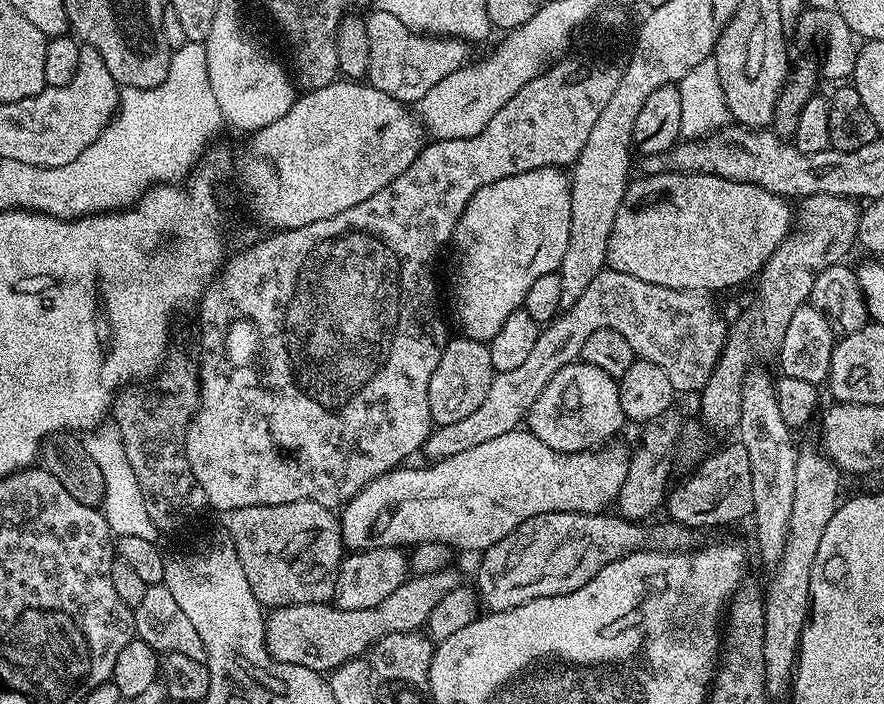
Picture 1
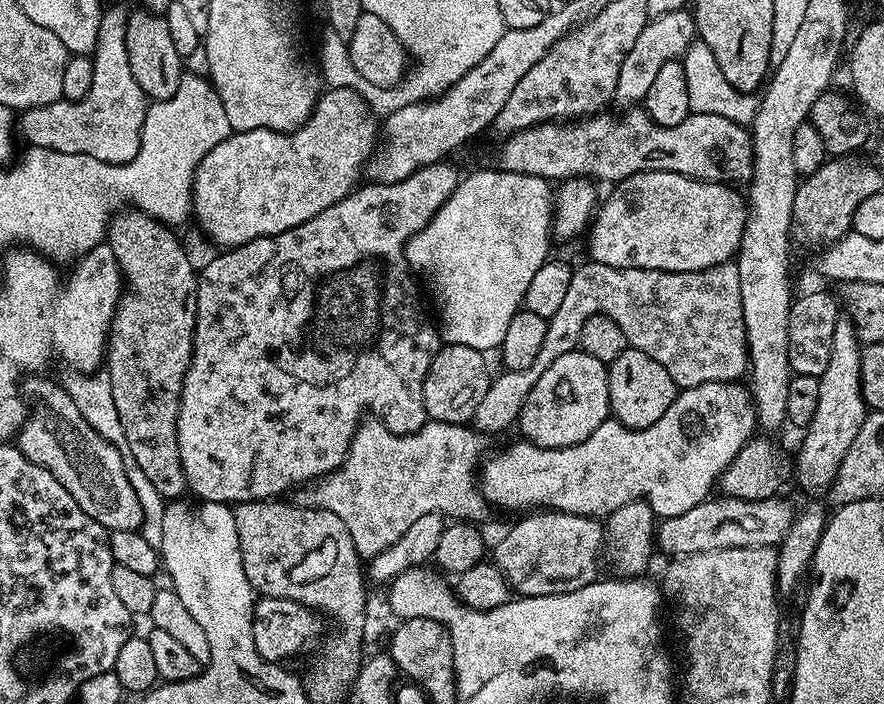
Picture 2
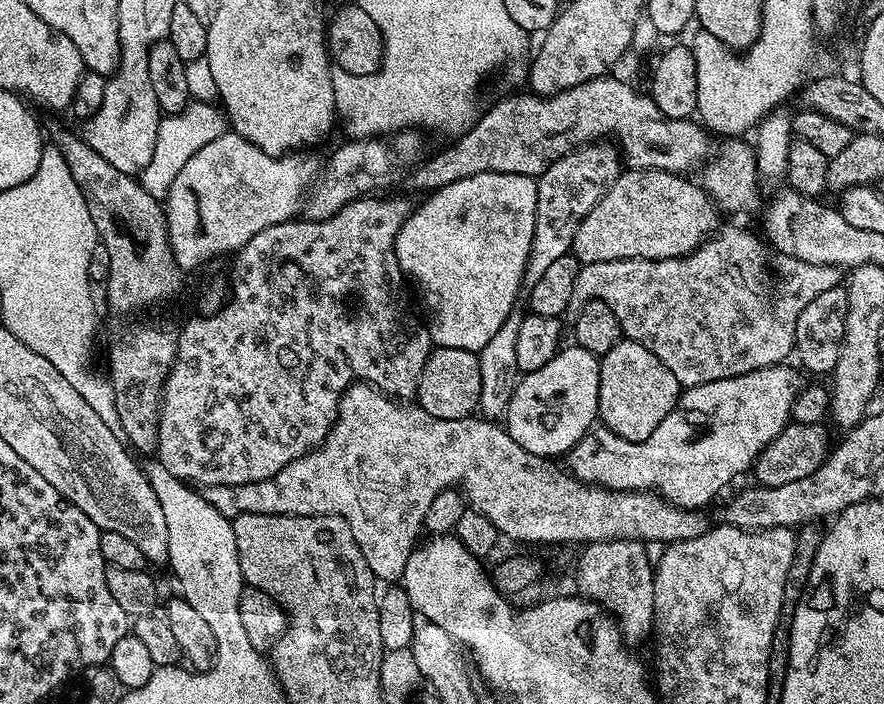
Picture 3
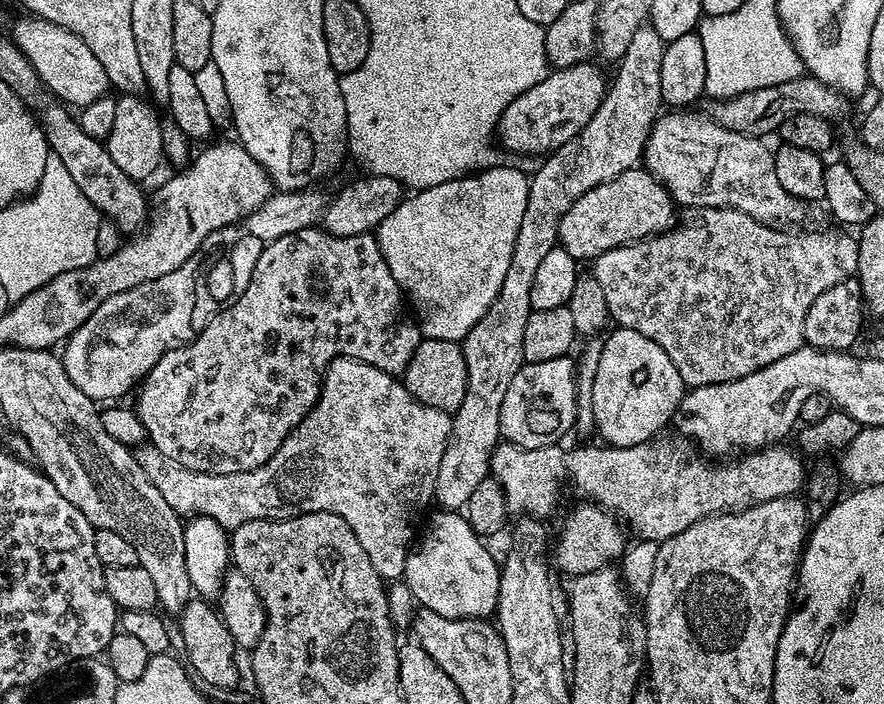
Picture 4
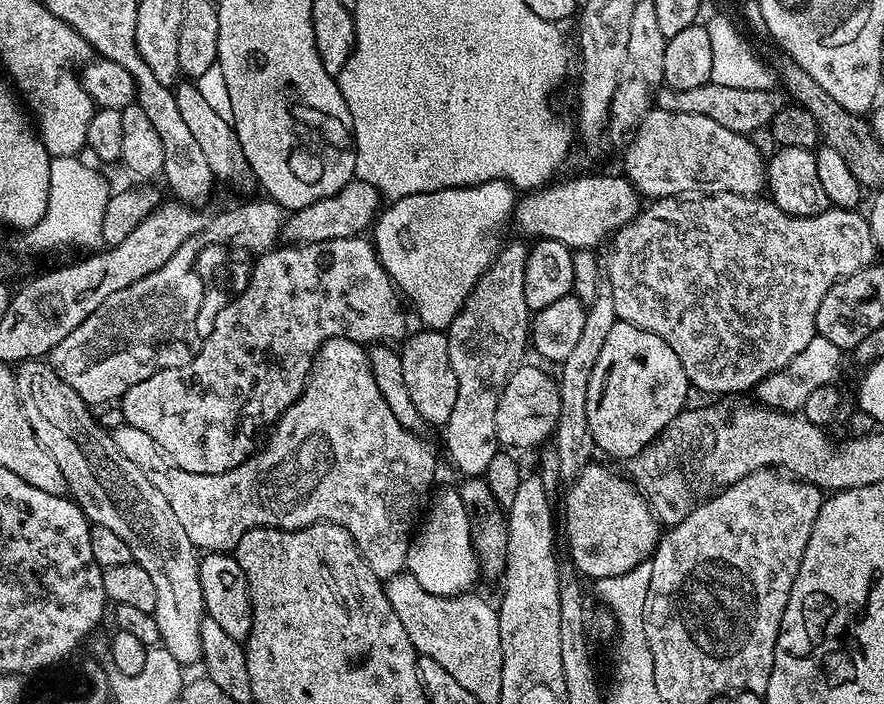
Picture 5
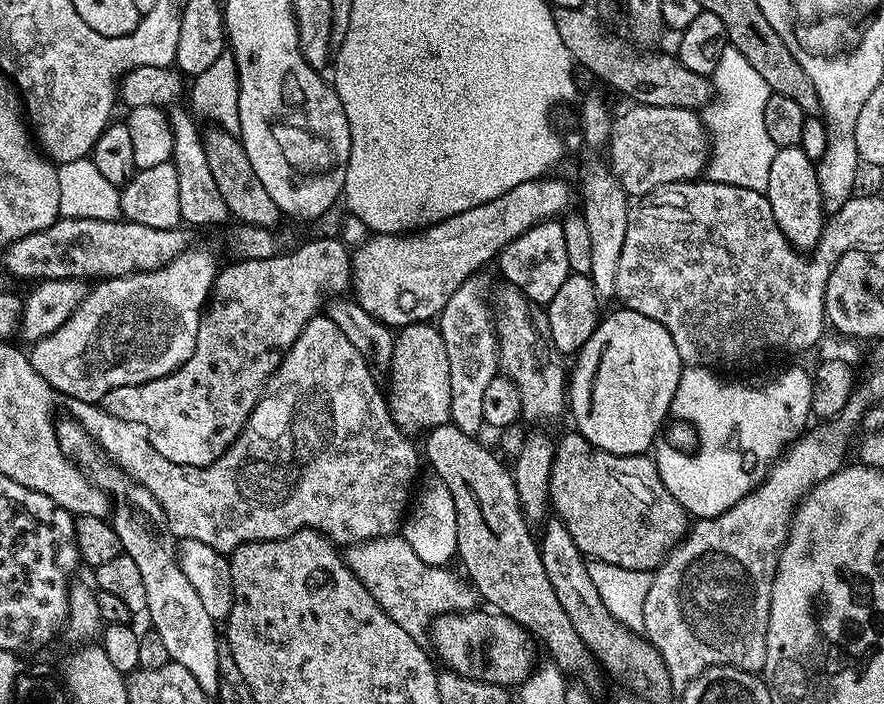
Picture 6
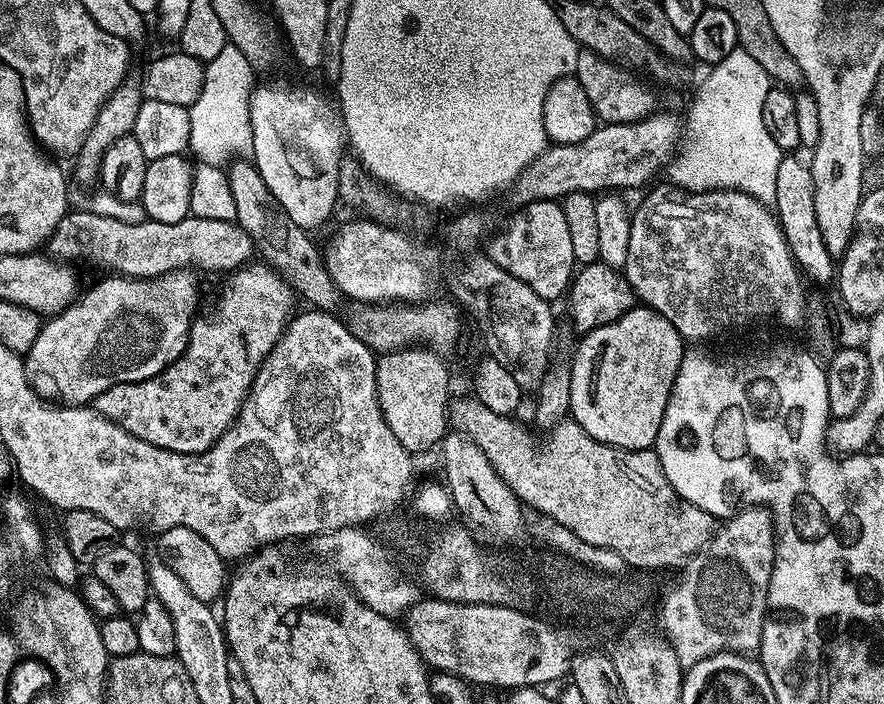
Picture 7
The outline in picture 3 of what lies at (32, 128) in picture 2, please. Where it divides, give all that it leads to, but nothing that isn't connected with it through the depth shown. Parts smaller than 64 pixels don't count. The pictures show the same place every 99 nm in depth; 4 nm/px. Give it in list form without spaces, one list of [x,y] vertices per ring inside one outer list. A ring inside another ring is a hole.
[[[120,36],[120,66],[104,85],[102,106],[98,106],[93,116],[87,117],[85,124],[88,125],[82,131],[82,138],[95,152],[102,154],[114,170],[122,170],[127,176],[143,173],[154,158],[162,113],[158,98],[152,100],[152,93],[148,54],[132,52],[128,36]]]

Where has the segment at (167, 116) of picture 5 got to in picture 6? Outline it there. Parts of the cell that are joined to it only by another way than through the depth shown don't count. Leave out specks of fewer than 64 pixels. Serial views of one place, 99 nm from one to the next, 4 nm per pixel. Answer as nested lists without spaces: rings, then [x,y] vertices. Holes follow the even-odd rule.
[[[180,104],[169,107],[168,121],[171,124],[172,137],[174,138],[174,150],[171,163],[174,164],[178,174],[179,212],[183,223],[194,226],[212,226],[226,220],[228,207],[219,193],[218,184],[214,181],[214,174],[210,171],[210,164],[206,162],[206,152],[201,129],[198,130],[193,113]]]

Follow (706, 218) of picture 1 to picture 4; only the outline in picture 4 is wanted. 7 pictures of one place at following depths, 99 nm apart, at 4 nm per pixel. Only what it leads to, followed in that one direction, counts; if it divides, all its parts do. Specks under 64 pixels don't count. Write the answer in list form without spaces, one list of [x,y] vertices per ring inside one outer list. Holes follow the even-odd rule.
[[[637,166],[618,174],[605,184],[586,190],[582,198],[572,203],[560,219],[558,240],[578,262],[584,262],[584,260],[592,262],[603,252],[620,248],[623,244],[633,244],[635,240],[647,240],[650,236],[669,231],[674,224],[672,208],[674,209],[674,201],[671,194],[647,170]]]

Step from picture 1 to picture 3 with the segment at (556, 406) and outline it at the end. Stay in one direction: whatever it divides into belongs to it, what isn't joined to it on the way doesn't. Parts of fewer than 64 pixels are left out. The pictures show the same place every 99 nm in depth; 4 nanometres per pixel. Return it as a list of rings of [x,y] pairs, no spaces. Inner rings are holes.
[[[575,346],[565,347],[556,353],[556,357],[546,366],[527,373],[519,381],[516,393],[510,398],[510,406],[506,413],[506,431],[522,450],[535,456],[557,458],[571,453],[573,446],[587,436],[597,419],[600,407],[598,406],[598,390],[600,389],[600,361],[594,354],[584,352]],[[580,356],[584,359],[584,376],[580,373]]]

